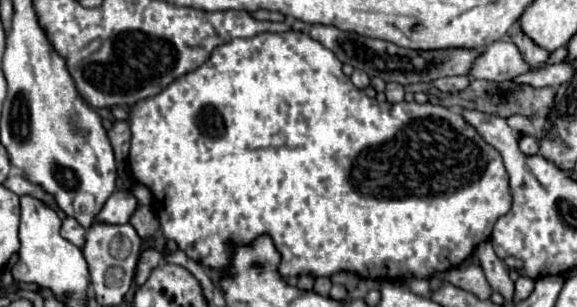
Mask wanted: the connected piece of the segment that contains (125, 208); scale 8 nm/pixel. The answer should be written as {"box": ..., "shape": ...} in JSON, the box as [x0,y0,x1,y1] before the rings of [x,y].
{"box":[97,191,139,223],"shape":[[[115,191],[107,199],[101,213],[97,215],[97,221],[101,221],[101,223],[127,223],[131,219],[131,215],[135,213],[137,205],[139,203],[131,191]]]}

